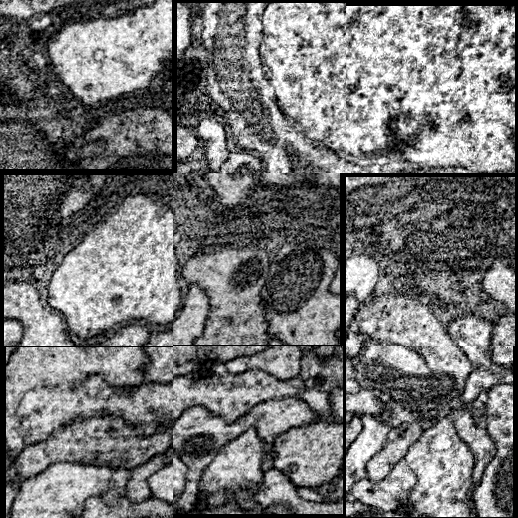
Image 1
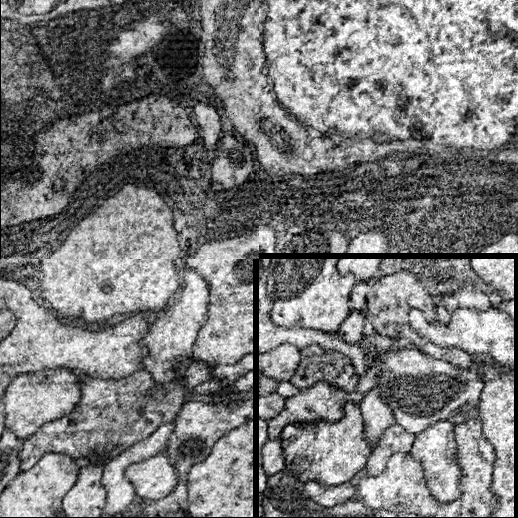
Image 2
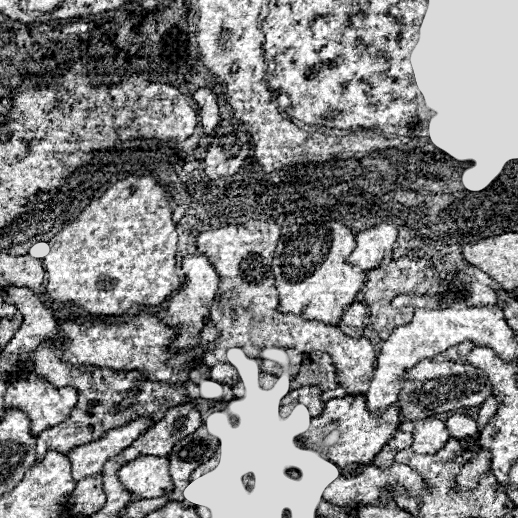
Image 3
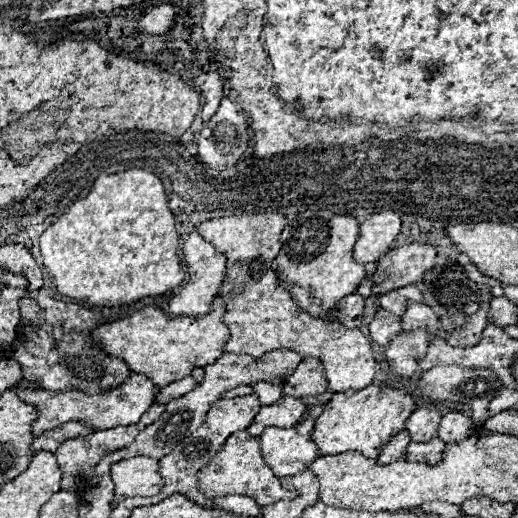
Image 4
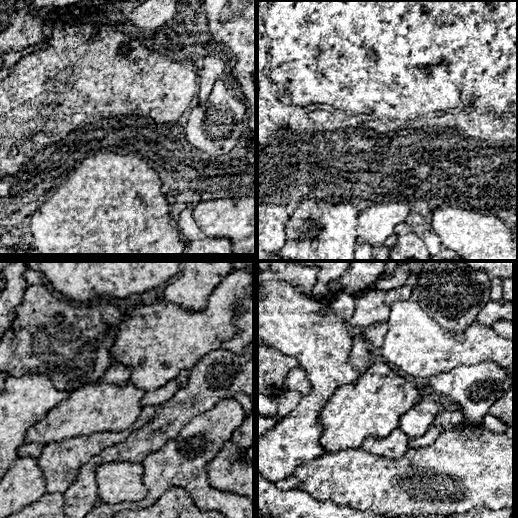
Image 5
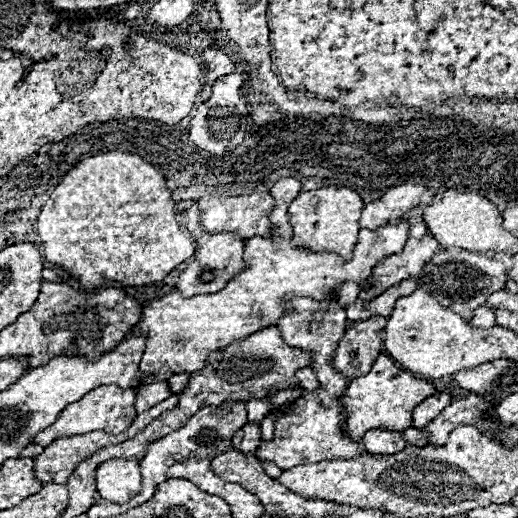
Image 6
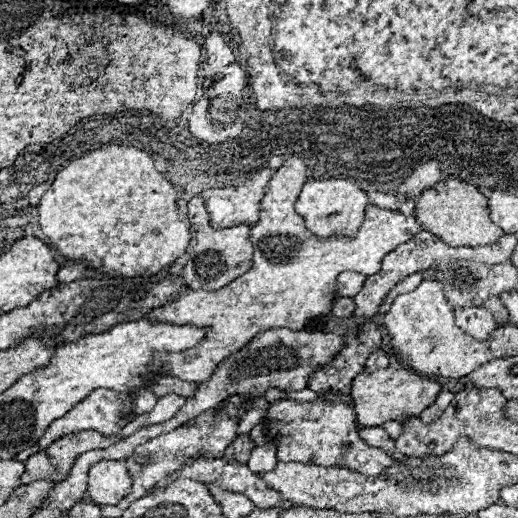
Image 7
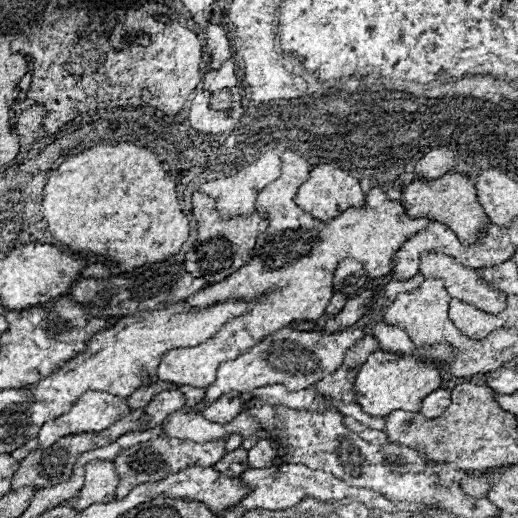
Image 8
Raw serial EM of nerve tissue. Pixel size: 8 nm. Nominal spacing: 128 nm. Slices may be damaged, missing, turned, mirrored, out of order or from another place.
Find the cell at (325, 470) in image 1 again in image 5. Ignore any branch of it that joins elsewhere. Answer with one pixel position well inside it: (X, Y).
(373, 407)

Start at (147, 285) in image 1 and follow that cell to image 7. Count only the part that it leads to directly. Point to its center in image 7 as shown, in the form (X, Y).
(112, 209)

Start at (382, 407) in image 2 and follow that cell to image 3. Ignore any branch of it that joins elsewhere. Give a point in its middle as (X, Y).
(433, 330)

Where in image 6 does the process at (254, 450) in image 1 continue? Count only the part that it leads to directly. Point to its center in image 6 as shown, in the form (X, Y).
(233, 467)

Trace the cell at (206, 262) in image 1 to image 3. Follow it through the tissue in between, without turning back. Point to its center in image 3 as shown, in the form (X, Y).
(247, 311)

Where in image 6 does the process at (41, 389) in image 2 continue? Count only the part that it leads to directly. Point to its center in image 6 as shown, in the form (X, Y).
(109, 409)

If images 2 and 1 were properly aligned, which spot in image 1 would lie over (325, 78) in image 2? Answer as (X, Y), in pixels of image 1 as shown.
(329, 87)

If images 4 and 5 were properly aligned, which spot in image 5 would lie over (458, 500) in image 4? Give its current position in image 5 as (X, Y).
(452, 503)

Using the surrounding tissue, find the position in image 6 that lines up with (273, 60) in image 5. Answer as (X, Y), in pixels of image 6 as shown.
(276, 59)

